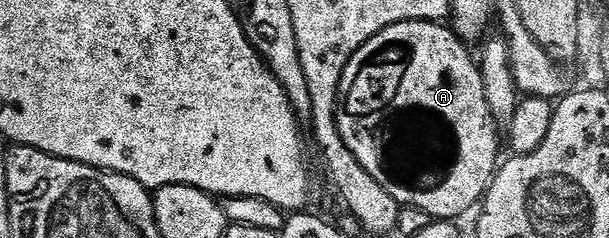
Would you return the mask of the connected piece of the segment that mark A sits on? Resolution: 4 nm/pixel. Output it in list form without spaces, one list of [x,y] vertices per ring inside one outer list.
[[[405,21],[397,25],[389,25],[377,33],[345,65],[345,73],[341,77],[339,86],[339,108],[335,116],[337,117],[337,129],[349,145],[349,153],[361,161],[361,169],[366,169],[373,178],[391,194],[395,200],[403,207],[416,207],[424,210],[431,215],[435,221],[455,221],[458,215],[463,215],[471,206],[478,204],[487,193],[487,188],[491,186],[491,180],[494,179],[497,168],[500,166],[499,143],[501,147],[501,131],[496,127],[495,119],[489,113],[489,101],[485,101],[485,85],[479,72],[479,65],[474,54],[467,52],[468,44],[455,34],[450,26],[442,22],[426,23],[425,21]]]

